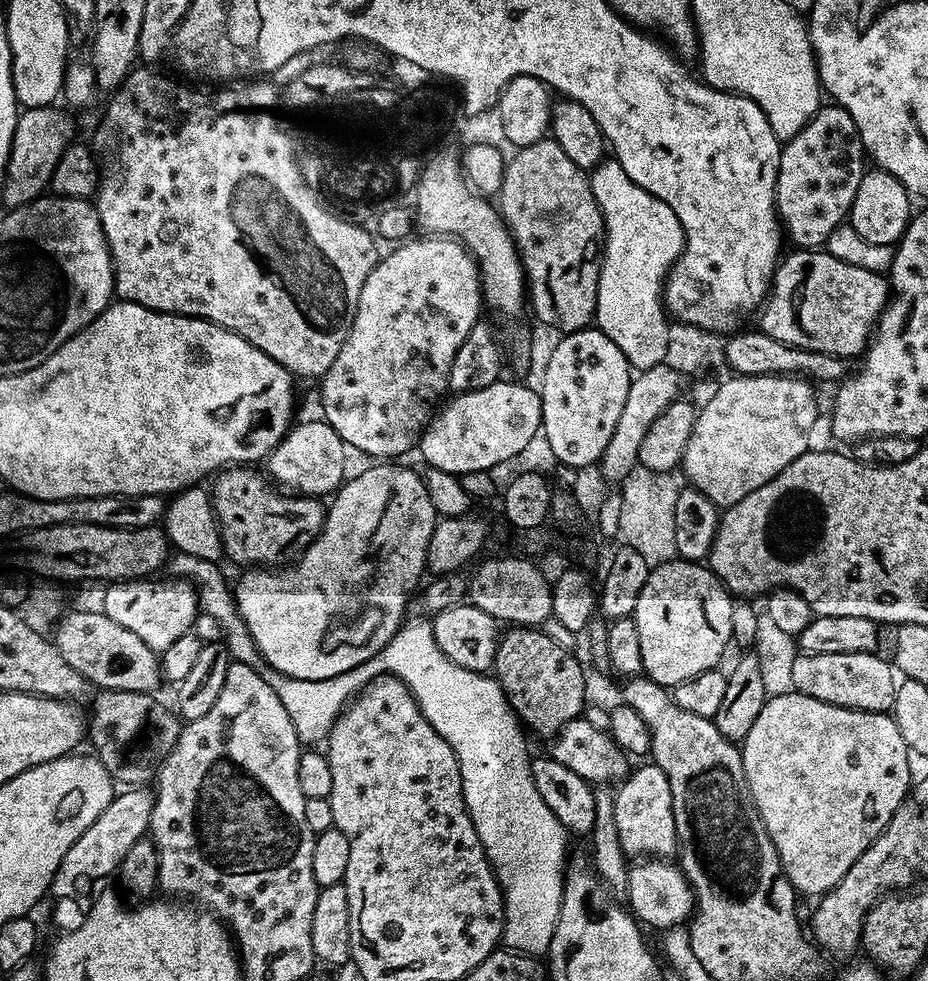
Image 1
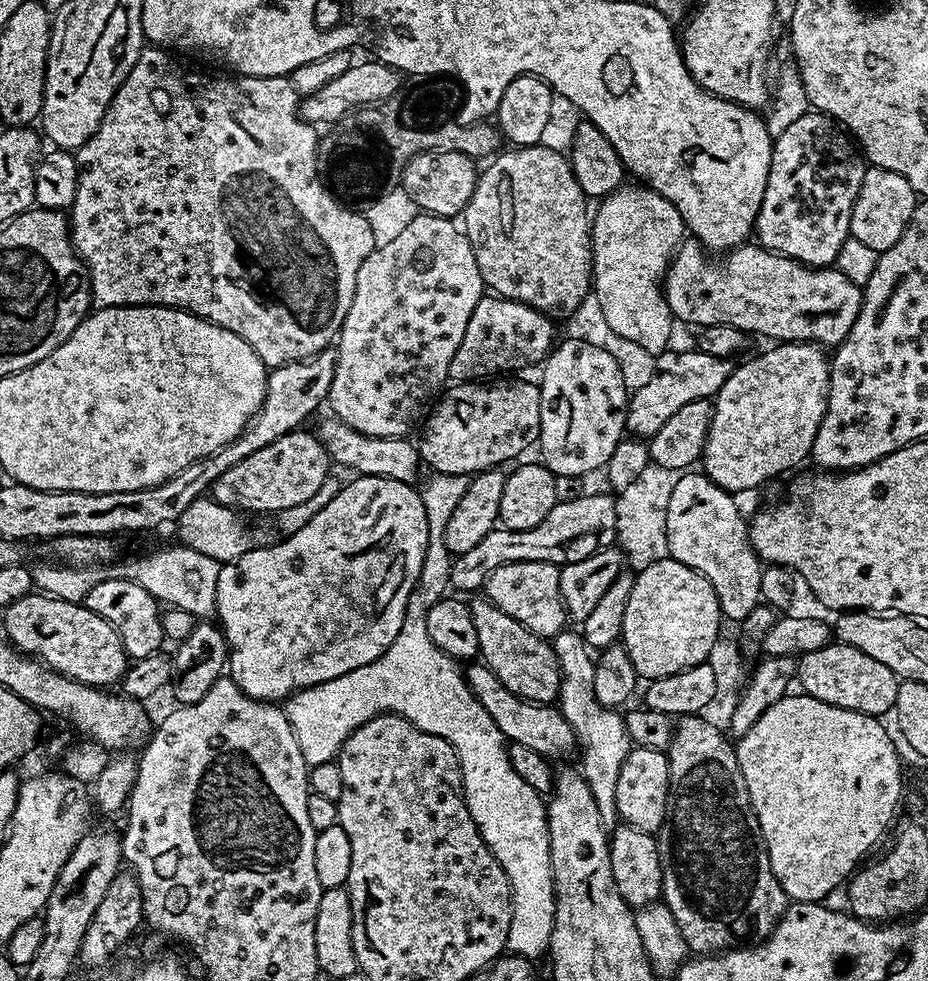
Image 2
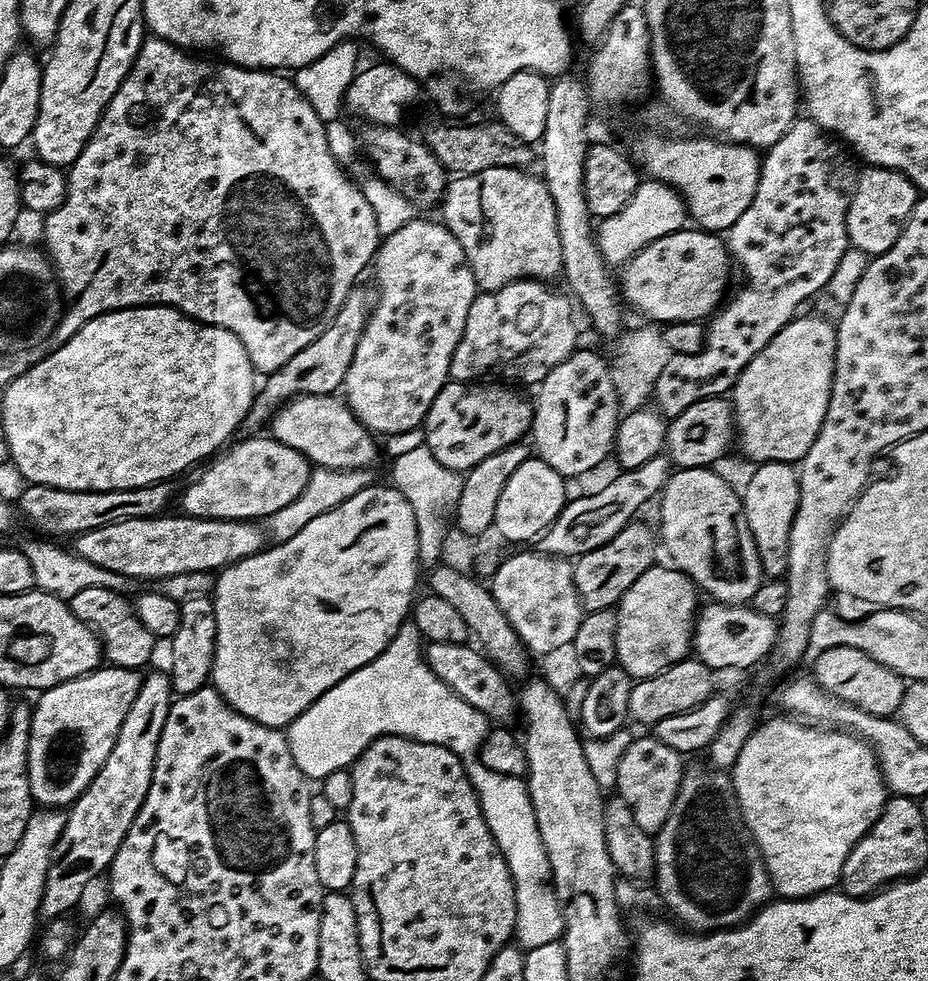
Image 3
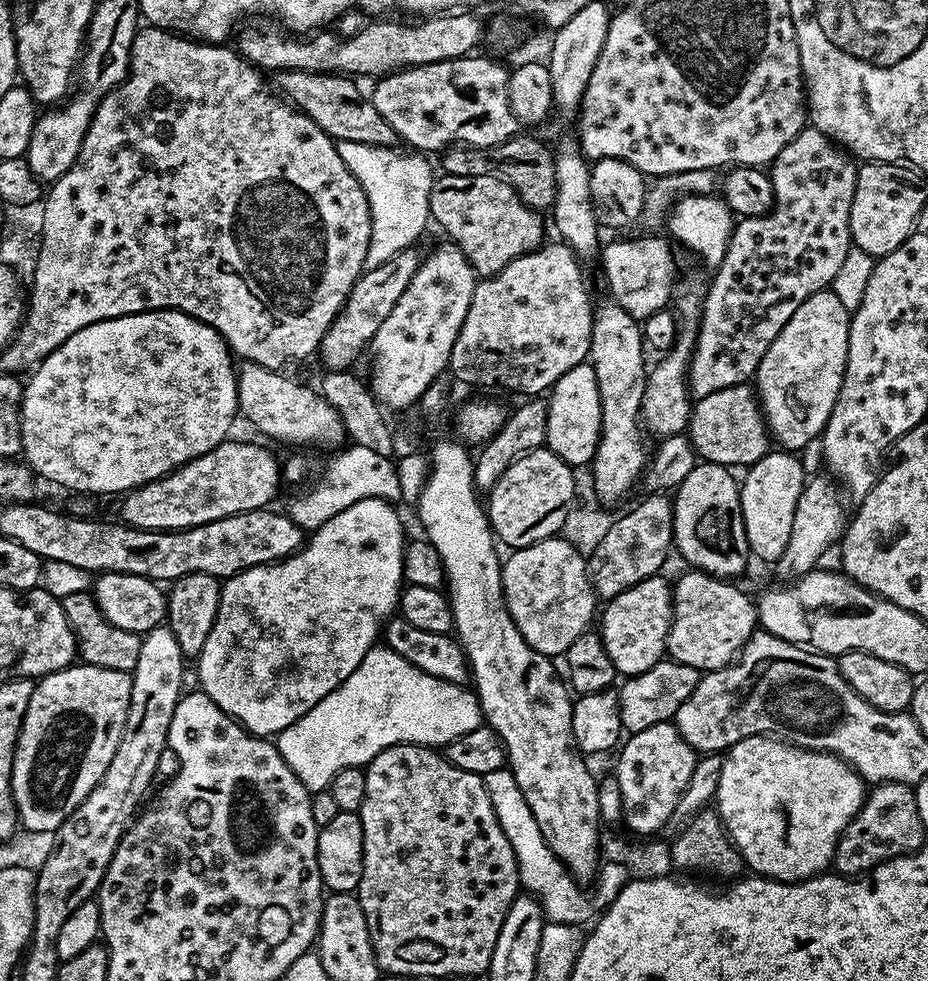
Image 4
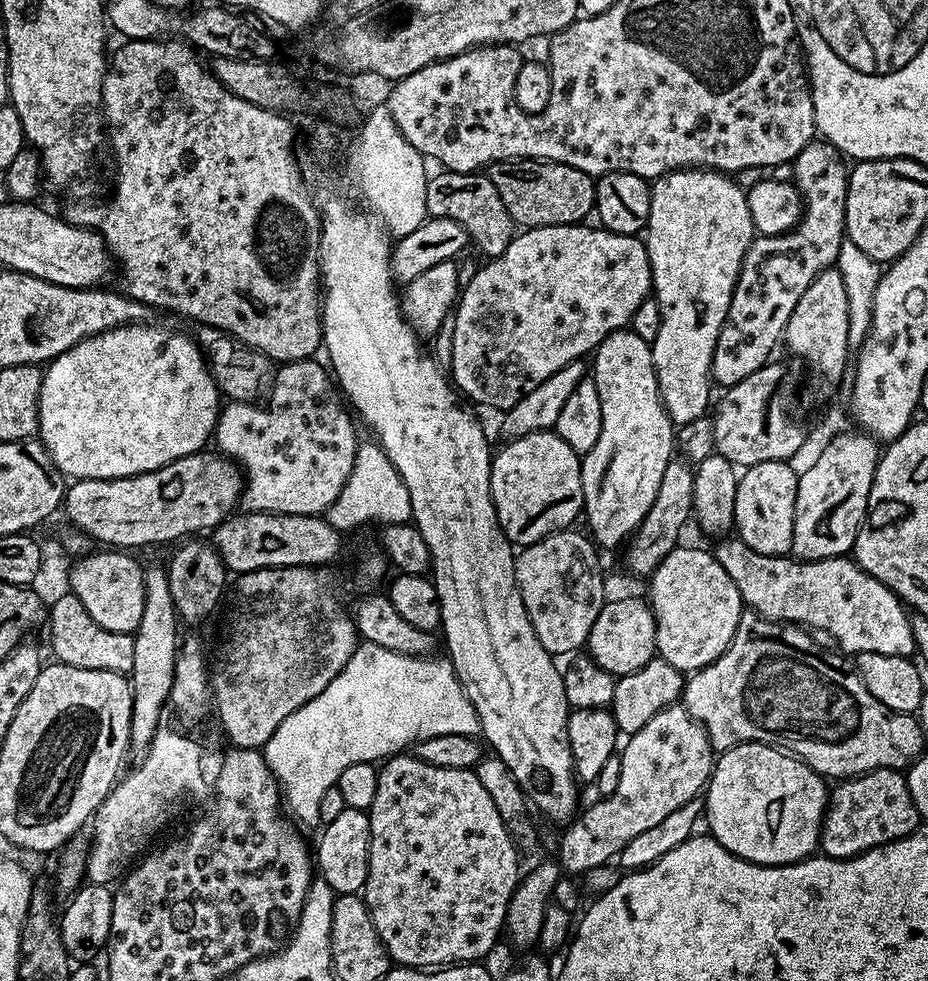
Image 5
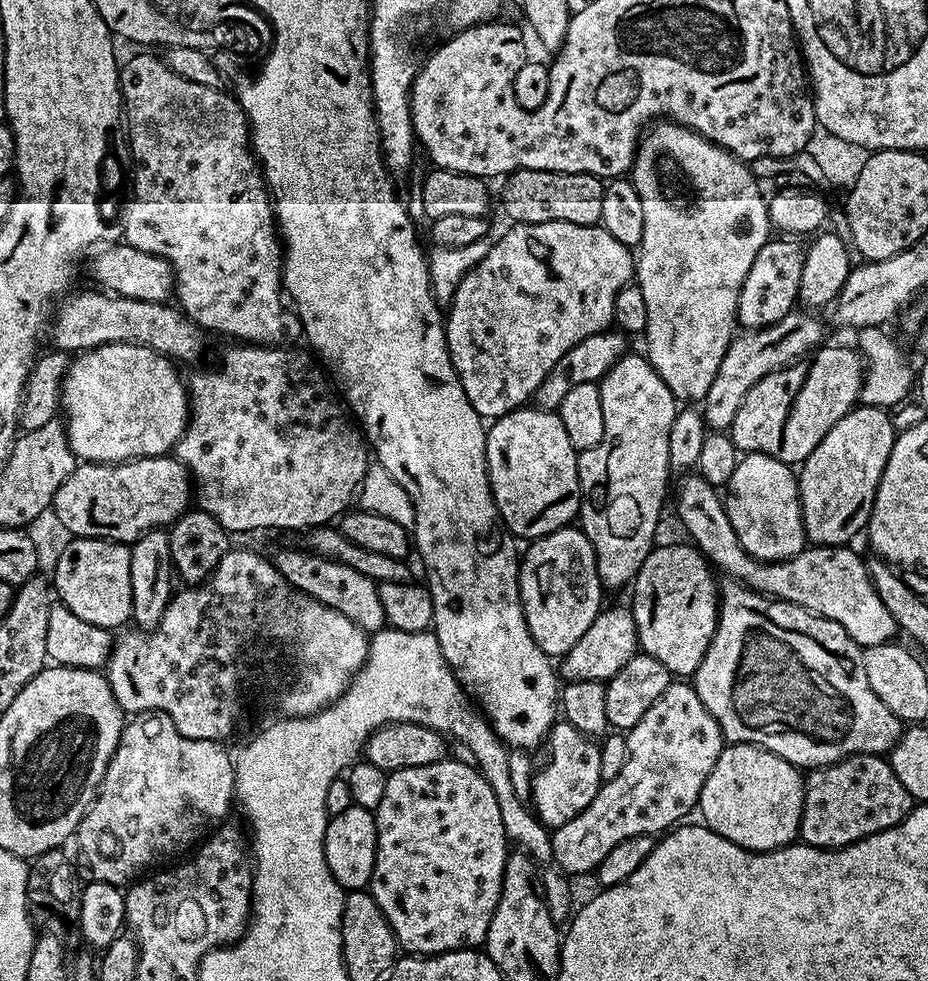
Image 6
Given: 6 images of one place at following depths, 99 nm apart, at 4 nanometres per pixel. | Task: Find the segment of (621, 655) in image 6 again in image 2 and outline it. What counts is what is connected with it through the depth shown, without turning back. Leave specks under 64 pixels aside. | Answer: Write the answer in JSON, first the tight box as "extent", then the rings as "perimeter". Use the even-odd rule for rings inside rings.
{"extent":[620,558,722,681],"perimeter":[[[671,558],[651,561],[635,573],[635,578],[630,602],[626,602],[626,618],[622,618],[620,635],[626,654],[630,654],[630,662],[634,662],[637,677],[645,681],[657,680],[705,663],[711,647],[722,633],[720,603],[718,594],[714,594],[714,586],[710,586],[708,579],[690,566]]]}

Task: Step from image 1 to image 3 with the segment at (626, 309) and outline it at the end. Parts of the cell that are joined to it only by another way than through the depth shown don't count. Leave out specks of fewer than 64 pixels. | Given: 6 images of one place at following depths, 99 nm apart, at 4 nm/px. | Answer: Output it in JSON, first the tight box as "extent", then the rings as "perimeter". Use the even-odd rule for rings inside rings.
{"extent":[596,178,687,266],"perimeter":[[[646,178],[640,182],[632,199],[622,210],[599,221],[596,245],[600,247],[602,258],[609,266],[623,266],[630,258],[634,258],[634,254],[638,254],[638,250],[650,246],[650,242],[685,227],[687,220],[687,208],[680,193],[660,180]]]}

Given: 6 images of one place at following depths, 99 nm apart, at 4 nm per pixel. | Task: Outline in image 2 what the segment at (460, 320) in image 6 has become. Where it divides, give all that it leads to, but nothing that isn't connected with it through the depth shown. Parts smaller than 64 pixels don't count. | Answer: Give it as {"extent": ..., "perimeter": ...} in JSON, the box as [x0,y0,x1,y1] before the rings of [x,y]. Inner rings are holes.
{"extent":[449,238,864,384],"perimeter":[[[684,238],[672,254],[662,287],[673,317],[682,323],[691,326],[725,324],[739,328],[745,334],[757,332],[760,336],[769,336],[772,342],[814,344],[828,350],[835,349],[848,337],[850,326],[854,326],[854,318],[858,318],[858,310],[864,301],[862,288],[846,278],[837,267],[809,268],[789,256],[761,248],[756,242],[745,242],[739,248],[713,258],[699,240]],[[485,294],[474,306],[470,322],[466,322],[466,334],[462,334],[462,346],[458,354],[450,358],[449,381],[457,384],[480,382],[487,378],[500,378],[505,374],[520,374],[531,364],[539,365],[548,359],[548,353],[557,339],[553,321],[538,310],[517,300],[506,300],[503,296]]]}

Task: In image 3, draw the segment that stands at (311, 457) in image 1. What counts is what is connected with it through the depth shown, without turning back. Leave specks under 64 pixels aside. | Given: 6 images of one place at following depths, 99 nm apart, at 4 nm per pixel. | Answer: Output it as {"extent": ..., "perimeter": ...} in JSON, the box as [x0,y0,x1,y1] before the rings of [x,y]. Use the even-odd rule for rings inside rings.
{"extent":[178,434,313,521],"perimeter":[[[252,434],[249,440],[238,440],[231,446],[225,447],[215,458],[209,459],[199,469],[201,472],[185,488],[182,488],[178,496],[178,504],[184,507],[181,508],[183,515],[204,516],[207,520],[259,521],[282,510],[282,506],[294,502],[294,498],[298,498],[302,490],[306,490],[306,482],[310,478],[313,465],[301,452],[294,450],[294,446],[286,446],[282,442],[273,440],[268,434]]]}

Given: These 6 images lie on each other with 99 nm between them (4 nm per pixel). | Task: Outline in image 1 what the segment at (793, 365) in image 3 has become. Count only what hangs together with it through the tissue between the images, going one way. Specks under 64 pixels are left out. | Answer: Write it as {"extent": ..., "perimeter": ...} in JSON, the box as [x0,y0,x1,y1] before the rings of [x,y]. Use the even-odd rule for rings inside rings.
{"extent":[682,376,816,509],"perimeter":[[[738,376],[720,384],[716,393],[699,405],[690,442],[686,442],[682,473],[687,483],[701,492],[717,509],[742,502],[746,494],[754,494],[758,486],[766,486],[779,472],[786,470],[794,458],[809,451],[812,431],[816,428],[816,392],[799,376]]]}

